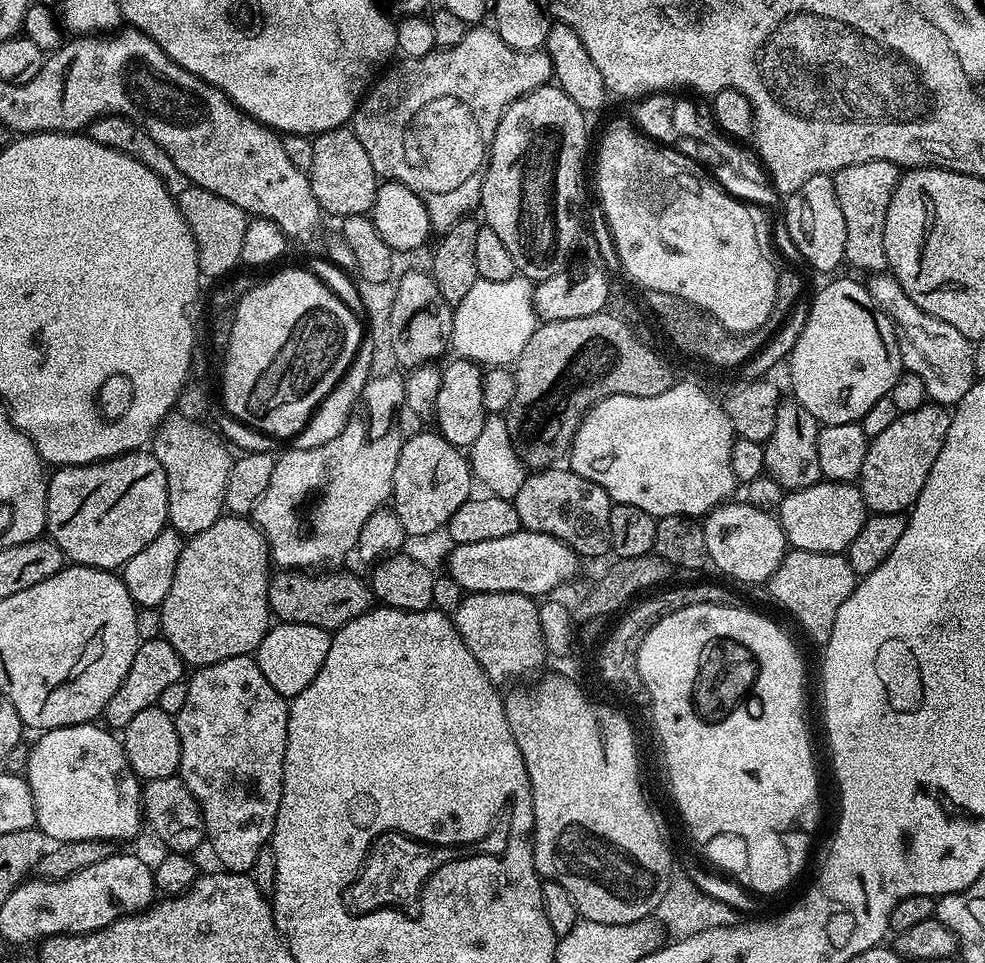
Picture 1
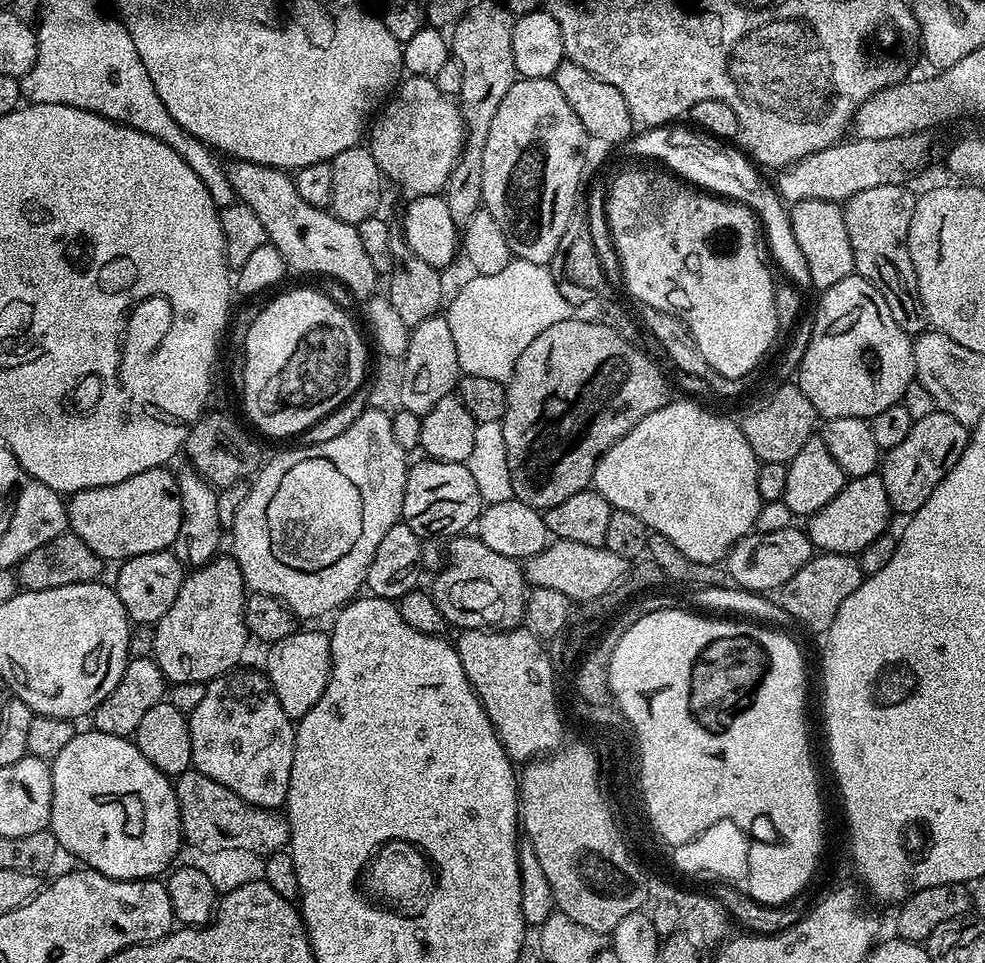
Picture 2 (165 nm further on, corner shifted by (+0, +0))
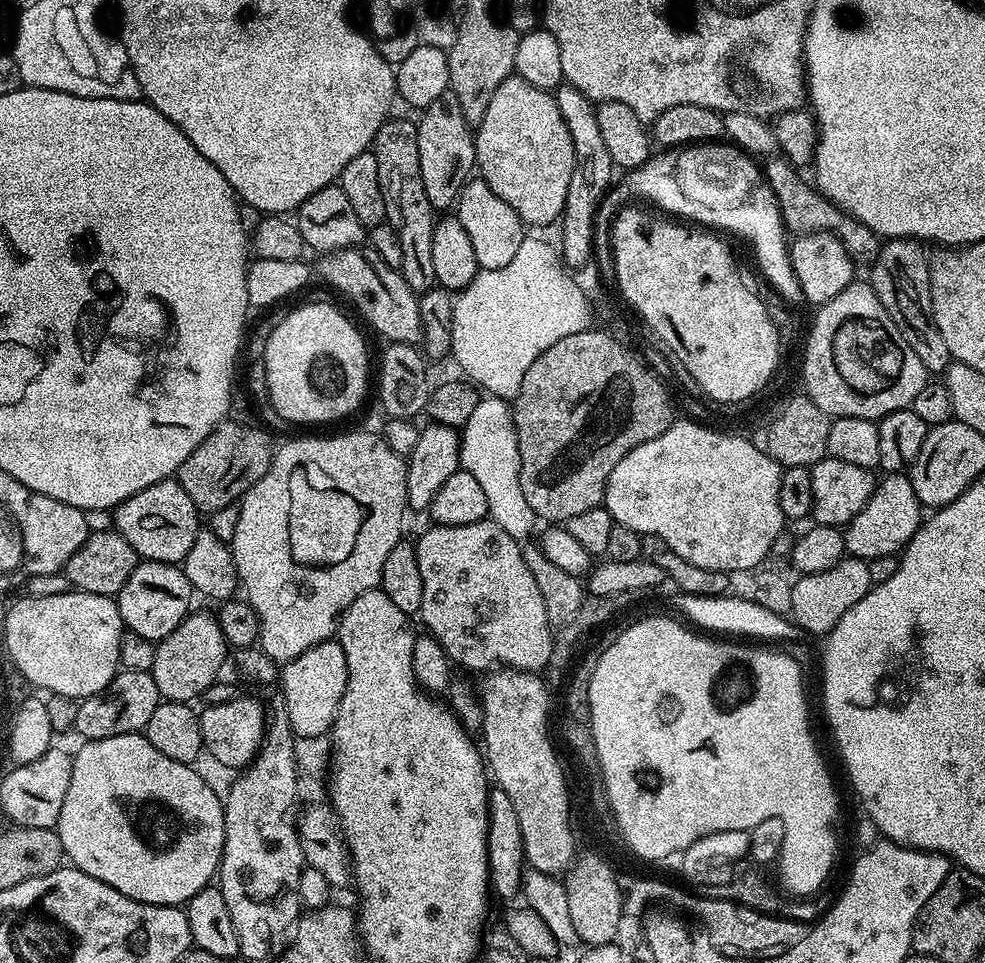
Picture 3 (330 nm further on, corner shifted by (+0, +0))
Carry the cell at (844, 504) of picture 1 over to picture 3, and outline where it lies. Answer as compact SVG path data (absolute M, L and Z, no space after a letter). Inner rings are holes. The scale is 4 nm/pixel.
M904 472L887 473L877 483L874 494L870 494L870 502L866 502L866 506L862 506L862 510L854 514L854 518L843 529L845 553L867 561L897 555L920 528L920 512L922 506L918 502L918 494L914 494L910 478Z

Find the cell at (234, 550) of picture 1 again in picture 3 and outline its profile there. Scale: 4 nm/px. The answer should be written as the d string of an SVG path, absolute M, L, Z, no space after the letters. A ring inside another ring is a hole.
M189 611L186 619L165 640L156 644L151 673L164 700L199 701L221 675L224 659L229 659L230 649L215 615L211 611L196 611Z

